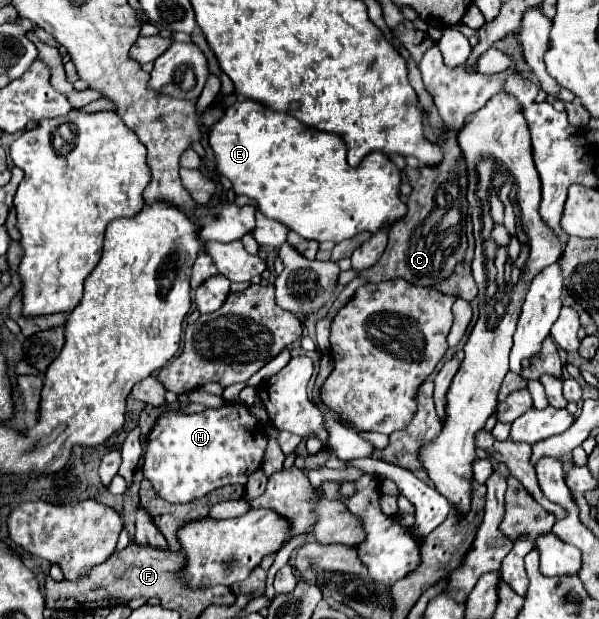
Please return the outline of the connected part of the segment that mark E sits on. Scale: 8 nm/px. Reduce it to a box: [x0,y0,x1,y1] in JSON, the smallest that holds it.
[209,101,407,241]

